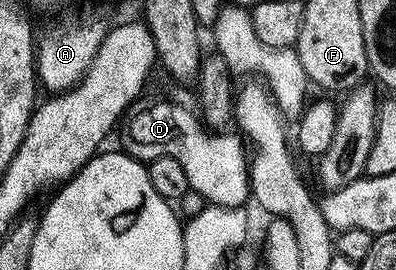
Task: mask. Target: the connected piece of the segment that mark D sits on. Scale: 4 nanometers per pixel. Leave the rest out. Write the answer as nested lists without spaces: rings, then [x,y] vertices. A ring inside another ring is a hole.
[[[162,100],[139,106],[121,123],[118,132],[121,151],[148,164],[163,158],[176,160],[188,177],[191,191],[199,192],[207,205],[240,208],[247,203],[245,200],[251,199],[246,144],[239,133],[212,135],[192,110],[191,113],[180,104]]]

